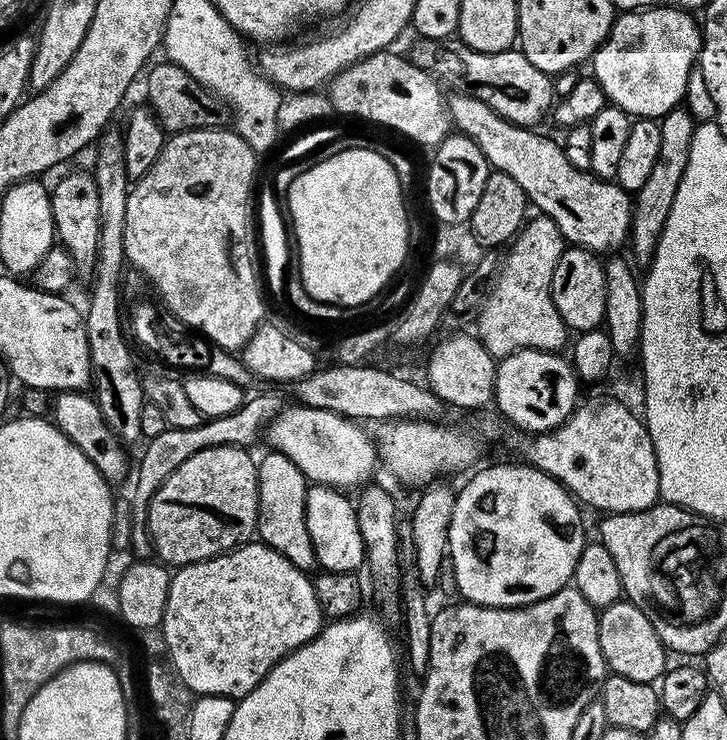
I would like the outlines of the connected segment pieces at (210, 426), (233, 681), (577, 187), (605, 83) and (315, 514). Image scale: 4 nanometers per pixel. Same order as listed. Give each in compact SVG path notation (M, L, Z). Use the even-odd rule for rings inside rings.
M260 394L252 399L247 399L243 407L234 414L213 417L190 430L165 427L161 436L147 441L143 445L144 453L140 456L140 465L136 468L136 485L132 488L132 548L137 552L137 557L144 558L149 555L150 541L148 539L148 504L152 495L186 462L186 458L194 458L198 450L206 450L220 445L234 445L236 447L251 447L259 434L261 437L265 426L281 411L284 401L274 394Z
M259 542L242 544L230 552L224 552L221 556L215 556L209 560L185 564L184 567L175 569L171 573L171 577L162 625L162 633L164 632L162 643L172 664L176 667L176 673L180 675L184 685L196 696L228 696L239 702L246 694L250 694L250 690L254 690L254 686L258 686L258 682L262 682L262 678L266 678L266 674L278 661L285 660L291 652L306 646L306 642L313 640L320 633L326 620L324 613L320 611L318 606L318 598L309 573L300 572L298 566L286 562L286 558L282 558L282 554L278 554L278 550Z
M452 94L446 103L451 123L475 142L495 171L510 174L522 186L529 205L550 217L569 245L597 254L612 254L623 244L625 247L632 231L633 197L619 184L570 166L570 158L566 158L559 139L551 140L540 130L510 123L478 98Z
M646 8L635 12L621 11L613 19L610 34L600 43L600 49L592 55L591 75L599 82L609 105L621 108L633 118L659 121L667 112L681 107L688 79L700 59L702 28L697 17L679 8Z
M312 484L306 494L306 530L310 530L310 542L314 542L314 554L316 555L317 565L325 572L338 572L341 574L352 574L357 570L355 568L363 569L366 564L366 557L364 554L364 543L362 542L362 530L358 530L358 518L356 517L356 505L351 499L347 500L345 493L339 488L330 488L326 484Z

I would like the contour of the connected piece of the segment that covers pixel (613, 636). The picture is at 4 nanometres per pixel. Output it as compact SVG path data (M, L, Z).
M627 598L599 609L598 615L598 642L602 646L602 658L607 671L622 678L630 678L630 682L656 684L669 667L670 656L650 618L646 618L646 614L642 614L642 610Z

